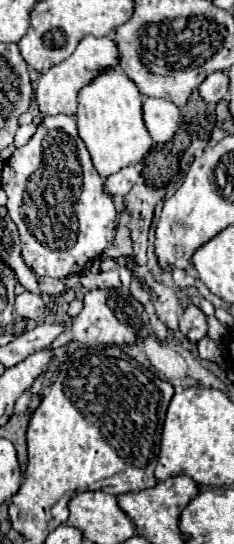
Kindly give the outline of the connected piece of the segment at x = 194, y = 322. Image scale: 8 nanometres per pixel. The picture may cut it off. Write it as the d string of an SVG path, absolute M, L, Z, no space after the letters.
M187 306L183 316L179 318L179 330L181 334L185 334L189 340L197 342L207 334L207 322L205 322L205 314L197 308L197 306Z

